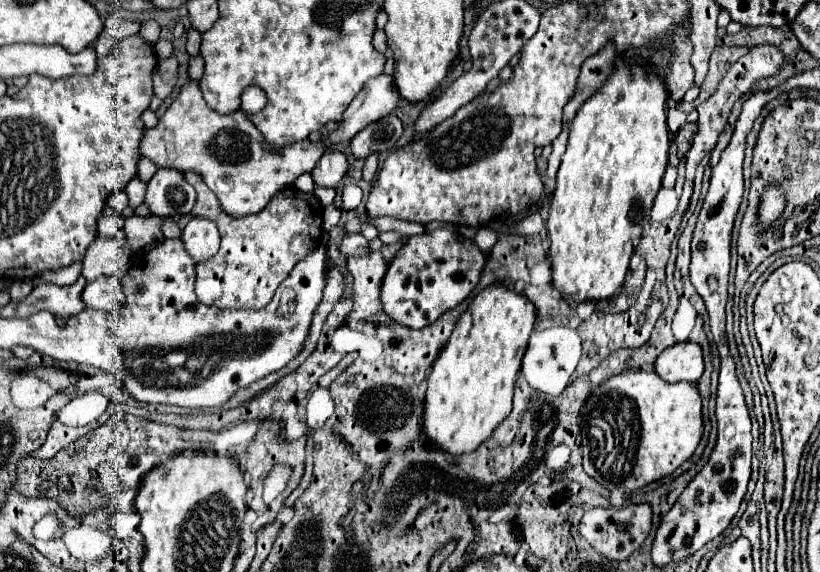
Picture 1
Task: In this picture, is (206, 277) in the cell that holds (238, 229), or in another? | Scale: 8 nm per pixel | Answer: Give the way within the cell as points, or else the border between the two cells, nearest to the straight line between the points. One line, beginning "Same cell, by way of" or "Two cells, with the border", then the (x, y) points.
Same cell, by way of (230, 242)

